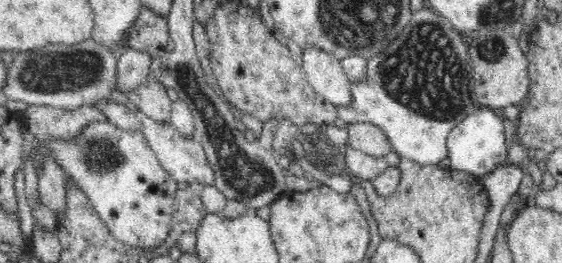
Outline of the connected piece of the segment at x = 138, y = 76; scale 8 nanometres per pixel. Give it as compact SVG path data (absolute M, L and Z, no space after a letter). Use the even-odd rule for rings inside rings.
M124 49L116 61L116 83L114 87L121 92L129 92L150 76L152 65L150 54L132 49Z

